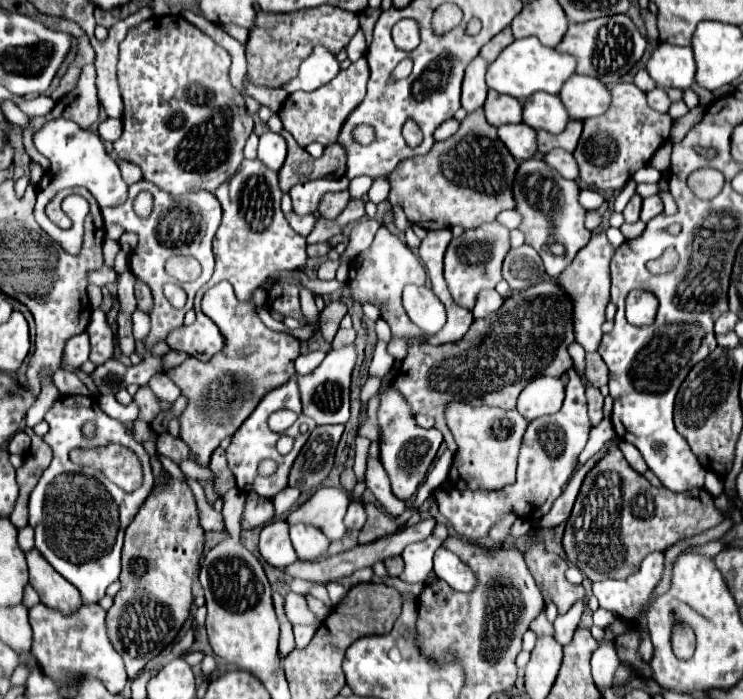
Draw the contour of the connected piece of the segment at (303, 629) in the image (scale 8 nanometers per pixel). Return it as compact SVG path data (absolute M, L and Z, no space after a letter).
M294 626L296 636L296 648L306 648L316 632L316 626Z

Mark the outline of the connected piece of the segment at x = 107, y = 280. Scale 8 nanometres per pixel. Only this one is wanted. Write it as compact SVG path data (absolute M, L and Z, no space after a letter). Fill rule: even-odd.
M103 265L99 270L88 274L88 283L100 287L112 285L116 282L116 279L116 272L113 269L108 268L106 265Z

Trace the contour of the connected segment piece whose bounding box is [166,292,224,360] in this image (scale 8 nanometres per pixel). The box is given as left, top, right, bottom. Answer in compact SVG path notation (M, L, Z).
M198 292L196 296L196 322L190 326L178 326L174 328L166 342L172 350L186 352L188 356L194 356L198 360L208 360L216 352L224 348L224 338L214 322L210 322L208 316L200 310L200 298L204 292Z

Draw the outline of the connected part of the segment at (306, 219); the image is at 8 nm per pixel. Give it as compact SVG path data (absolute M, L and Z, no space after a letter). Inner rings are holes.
M288 212L286 214L288 224L300 234L300 236L308 236L312 232L312 226L316 222L316 214L306 214L306 216L298 216L296 212Z

